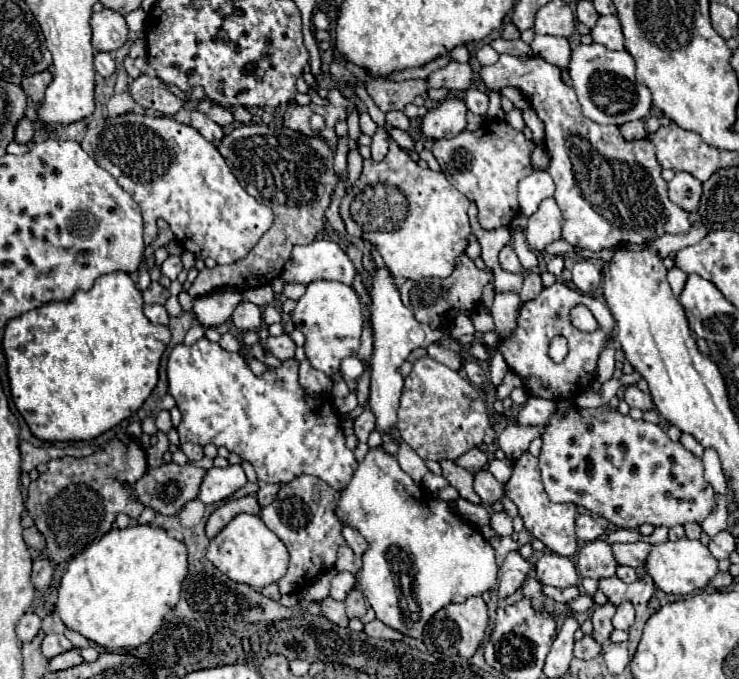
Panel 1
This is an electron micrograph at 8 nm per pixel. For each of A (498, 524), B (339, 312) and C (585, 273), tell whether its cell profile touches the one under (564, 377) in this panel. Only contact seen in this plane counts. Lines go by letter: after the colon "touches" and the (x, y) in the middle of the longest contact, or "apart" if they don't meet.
A: apart
B: apart
C: touches (581, 290)

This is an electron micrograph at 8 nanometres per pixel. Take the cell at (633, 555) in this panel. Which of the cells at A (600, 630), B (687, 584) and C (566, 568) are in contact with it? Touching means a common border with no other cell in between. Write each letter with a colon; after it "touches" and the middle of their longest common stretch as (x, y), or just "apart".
A: apart
B: touches (646, 557)
C: apart

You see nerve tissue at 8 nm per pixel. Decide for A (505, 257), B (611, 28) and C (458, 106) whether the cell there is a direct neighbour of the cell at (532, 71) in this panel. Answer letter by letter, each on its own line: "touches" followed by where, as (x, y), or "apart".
A: apart
B: apart
C: apart

